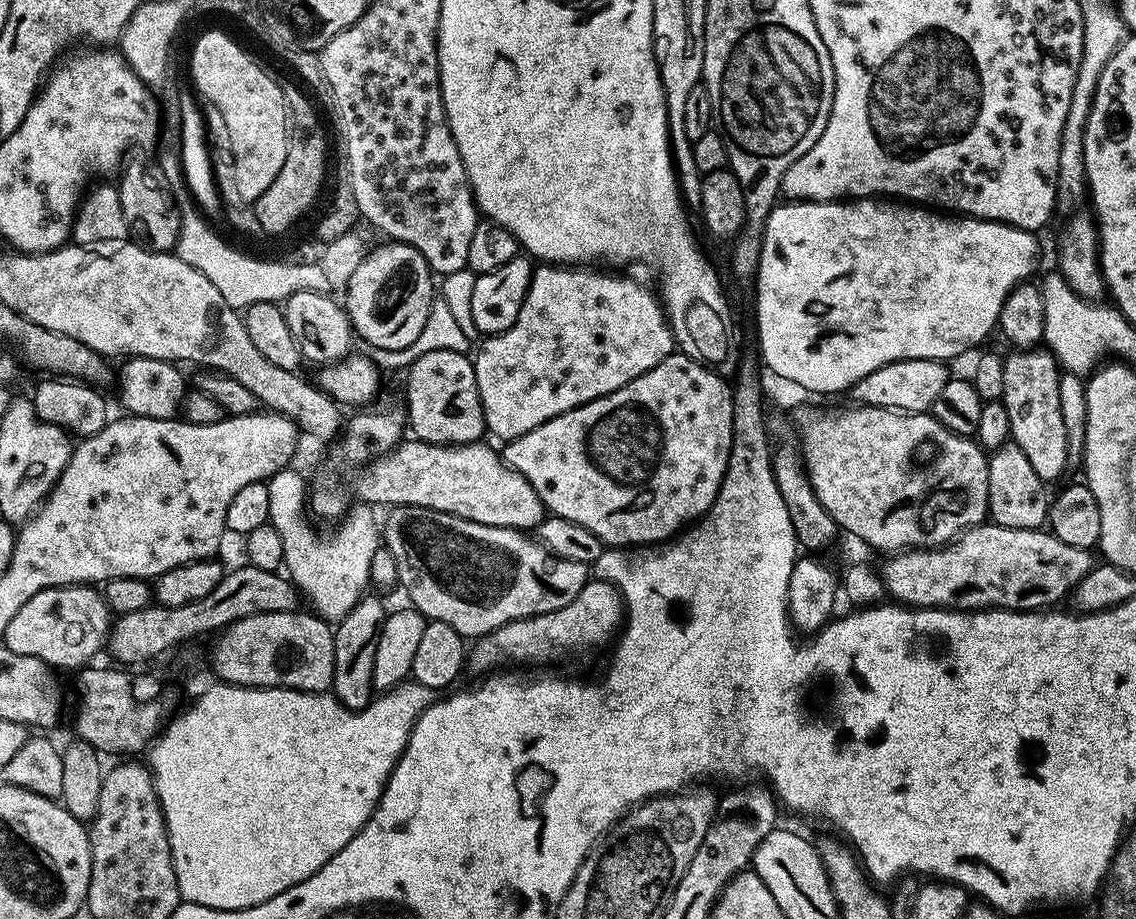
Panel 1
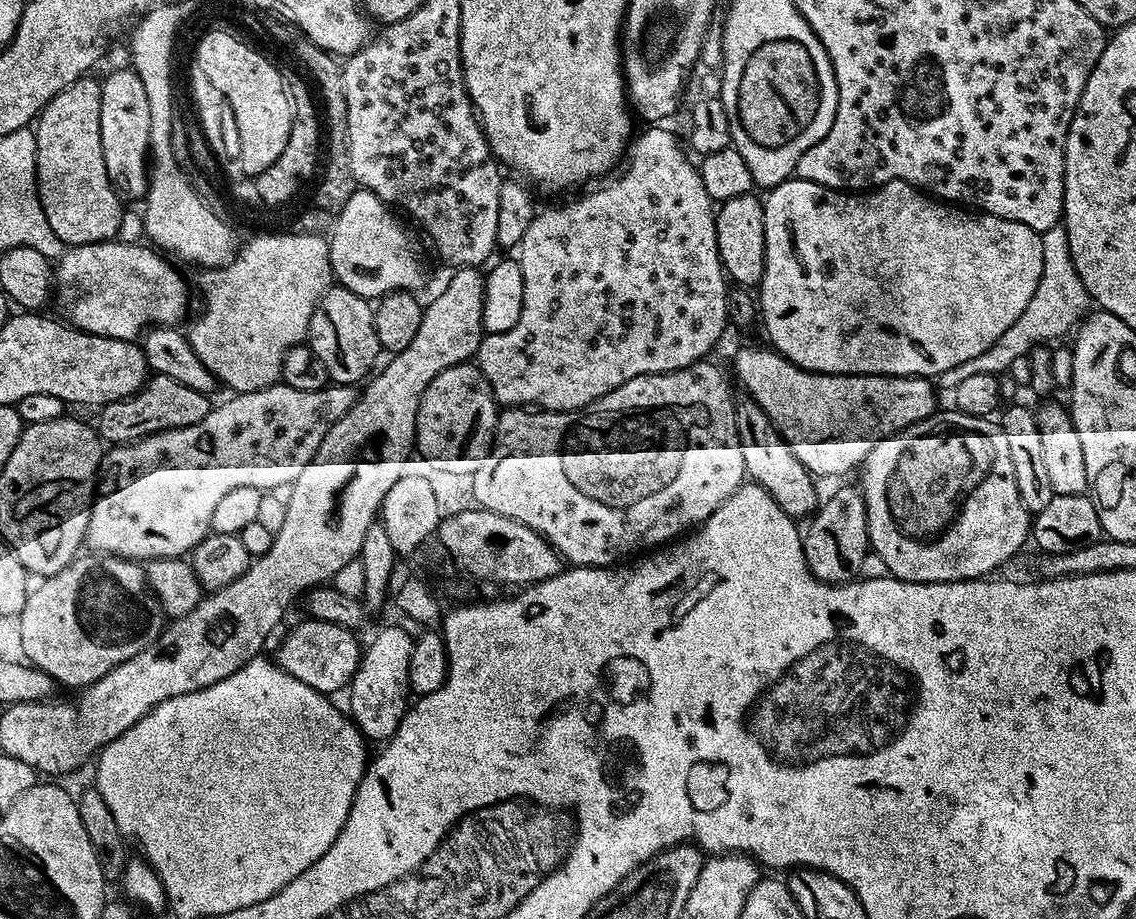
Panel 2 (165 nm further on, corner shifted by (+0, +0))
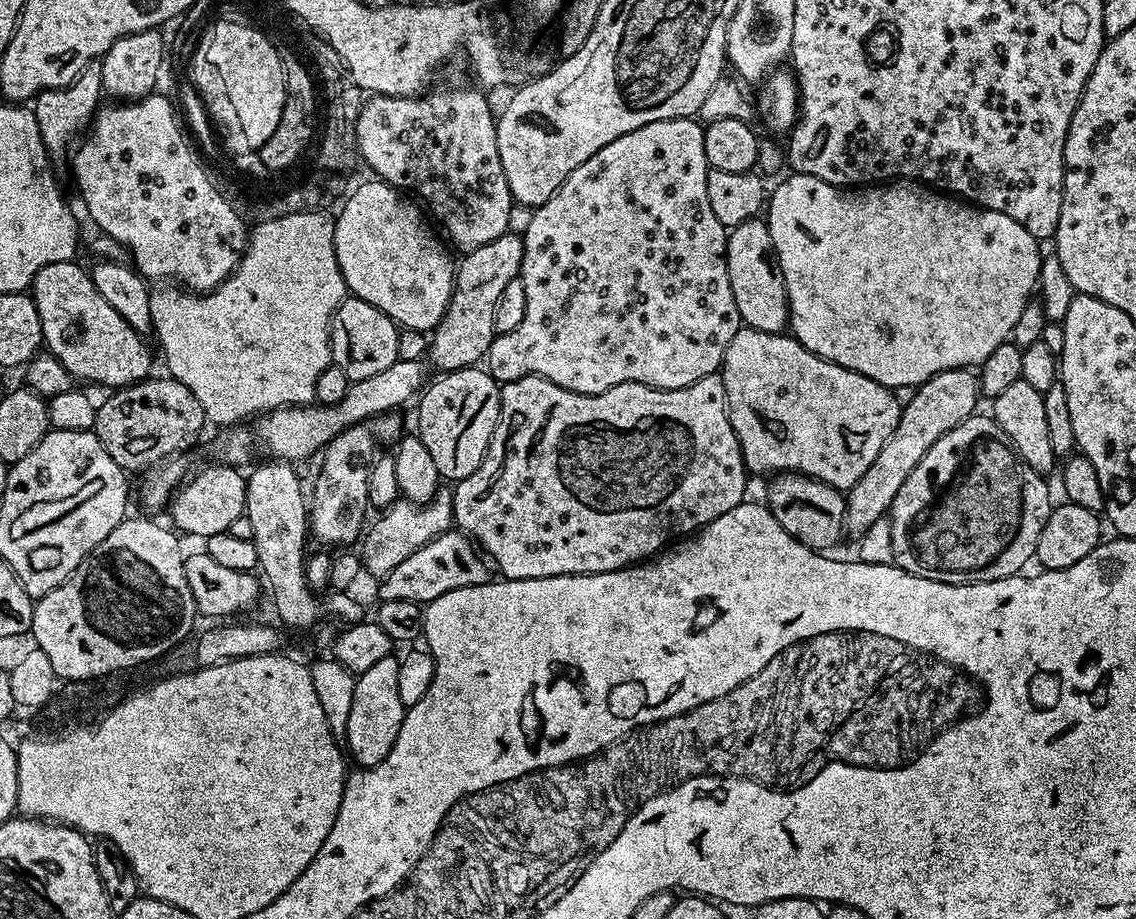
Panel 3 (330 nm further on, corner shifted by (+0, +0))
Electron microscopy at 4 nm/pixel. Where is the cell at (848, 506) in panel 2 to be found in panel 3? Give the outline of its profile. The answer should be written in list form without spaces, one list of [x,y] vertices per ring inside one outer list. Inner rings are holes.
[[[951,368],[934,374],[909,395],[913,396],[908,401],[903,401],[898,426],[894,426],[894,434],[886,438],[882,450],[878,450],[878,458],[870,462],[870,470],[866,470],[866,474],[862,474],[862,478],[858,478],[858,482],[854,482],[854,486],[847,489],[844,501],[844,527],[849,537],[852,535],[853,538],[859,538],[866,530],[870,530],[870,526],[874,526],[874,522],[885,519],[886,513],[892,507],[894,494],[898,494],[902,482],[910,478],[910,470],[914,470],[914,466],[922,462],[922,454],[926,454],[926,450],[930,450],[930,446],[934,446],[934,442],[938,442],[938,438],[942,438],[946,430],[954,430],[954,426],[958,426],[966,417],[977,411],[976,399],[981,399],[982,393],[977,377],[973,373],[971,376],[970,373],[968,368]]]

